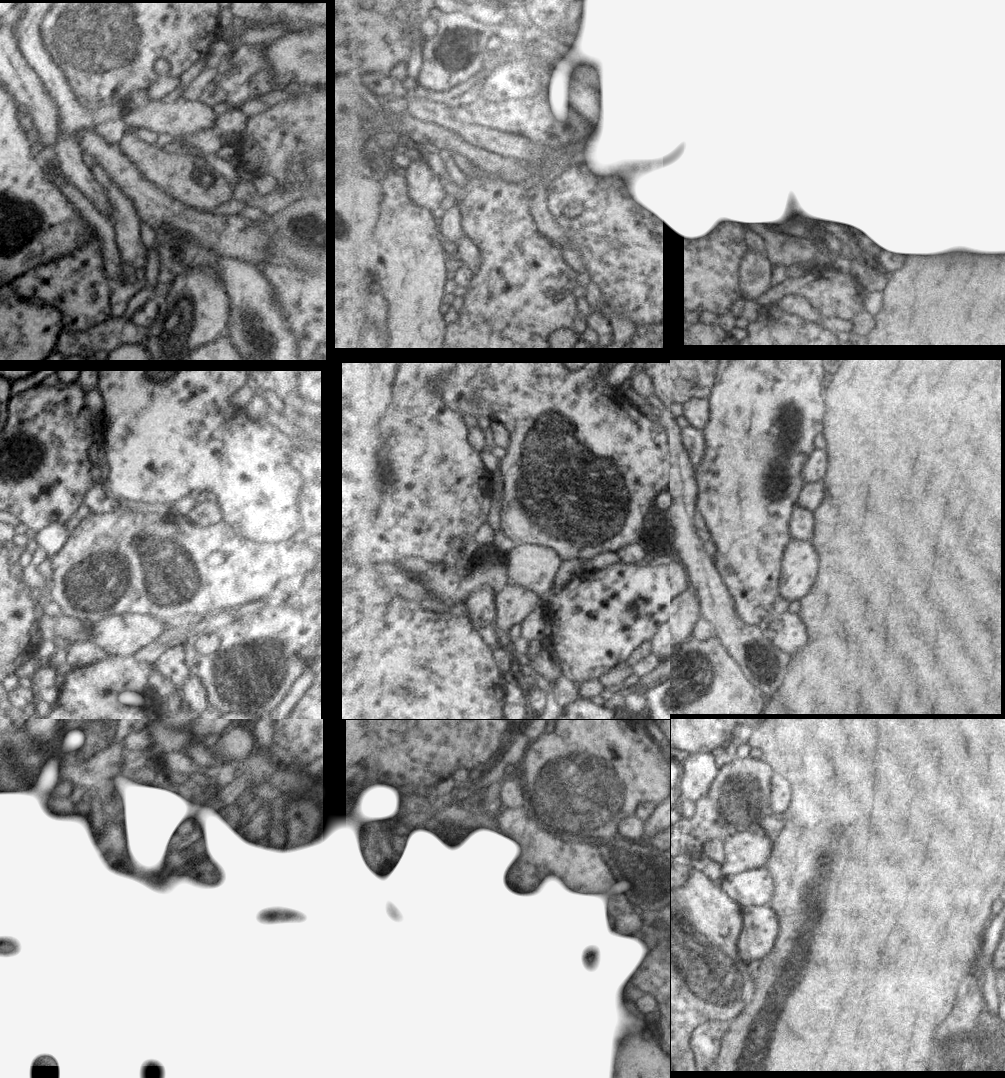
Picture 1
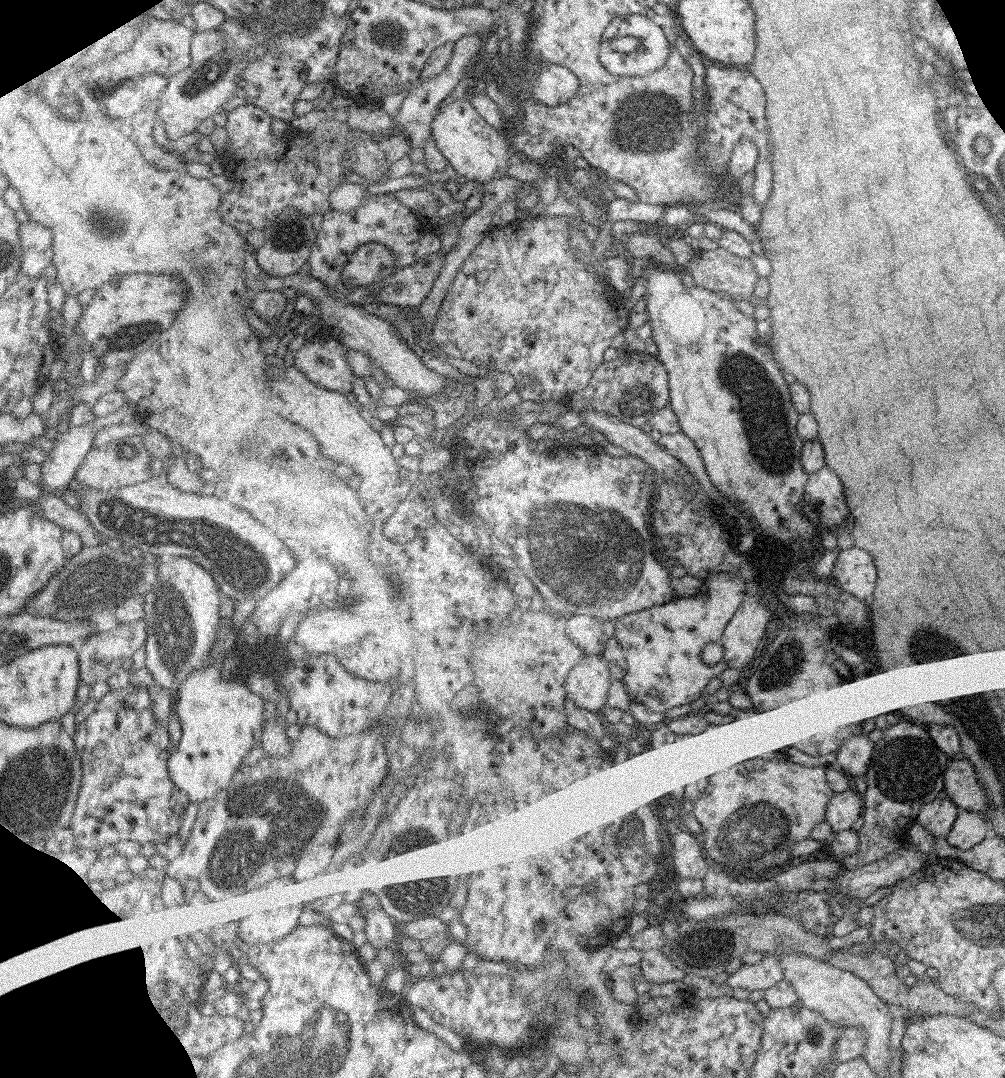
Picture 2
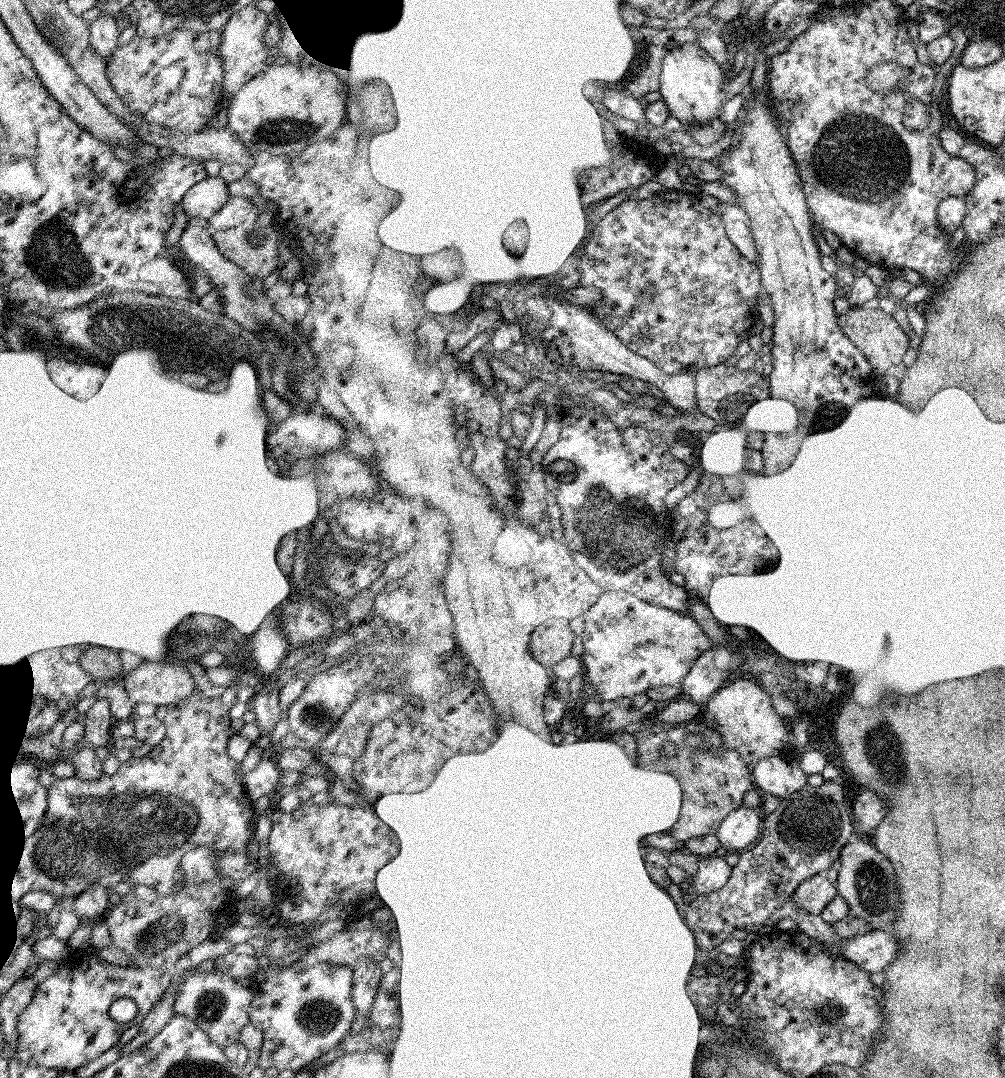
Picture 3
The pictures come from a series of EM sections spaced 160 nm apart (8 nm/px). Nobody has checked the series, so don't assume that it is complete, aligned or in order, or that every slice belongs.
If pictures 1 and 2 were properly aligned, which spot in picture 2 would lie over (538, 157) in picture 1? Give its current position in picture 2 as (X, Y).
(411, 287)

